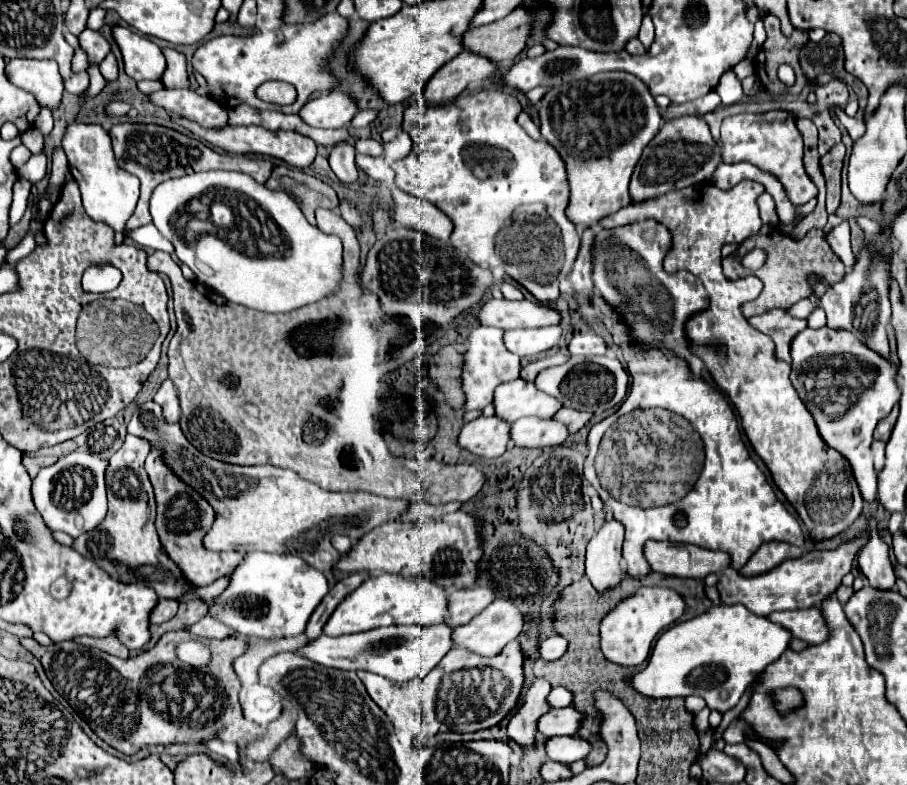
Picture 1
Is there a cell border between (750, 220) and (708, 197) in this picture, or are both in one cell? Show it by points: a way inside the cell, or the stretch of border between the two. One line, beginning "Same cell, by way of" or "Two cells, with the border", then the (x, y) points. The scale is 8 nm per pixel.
Same cell, by way of (735, 204)

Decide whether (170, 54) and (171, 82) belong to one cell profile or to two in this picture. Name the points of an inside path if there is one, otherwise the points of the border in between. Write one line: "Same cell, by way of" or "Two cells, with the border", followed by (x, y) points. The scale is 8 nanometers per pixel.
Same cell, by way of (178, 67)

